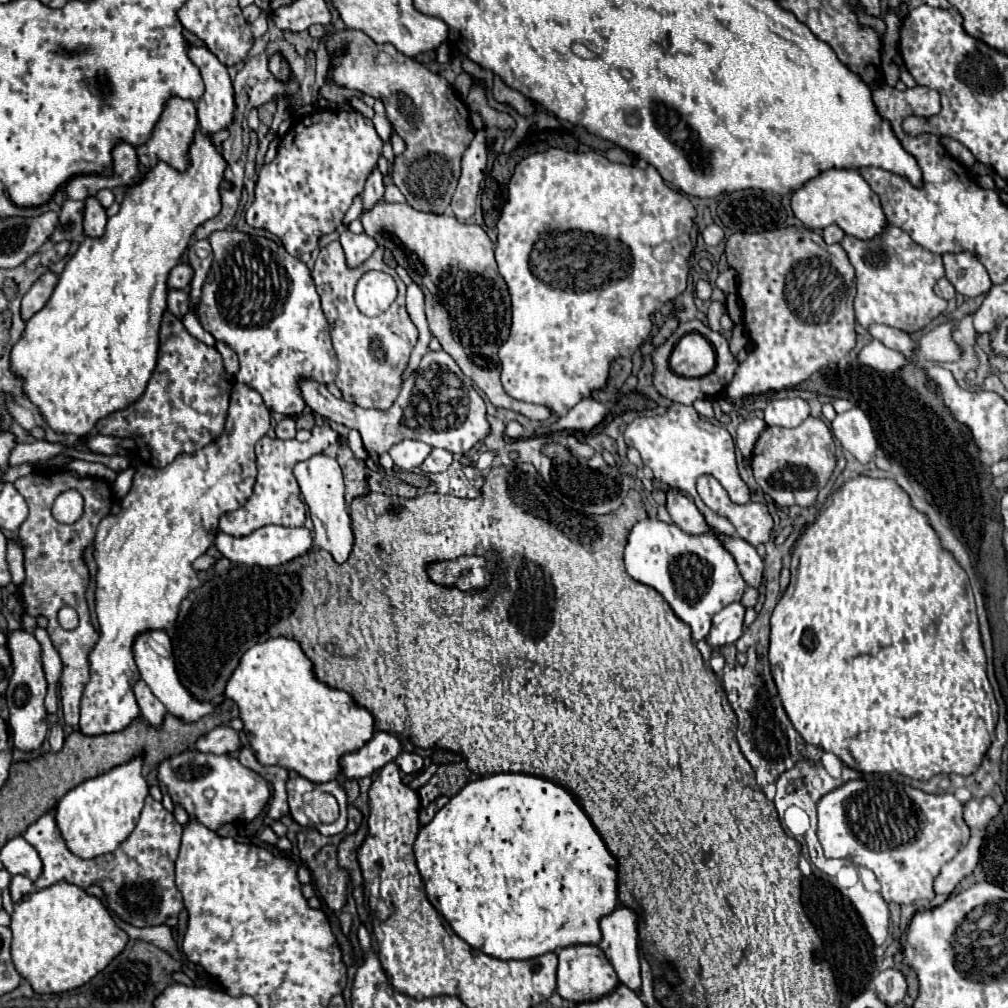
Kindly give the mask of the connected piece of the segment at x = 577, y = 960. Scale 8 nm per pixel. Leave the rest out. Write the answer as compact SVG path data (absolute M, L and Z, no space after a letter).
M576 944L576 946L568 946L556 952L558 954L558 970L556 970L556 992L570 1002L594 1002L600 1000L600 996L610 994L616 986L618 986L618 978L616 972L612 970L608 958L604 956L604 952L598 946L588 946L588 944Z

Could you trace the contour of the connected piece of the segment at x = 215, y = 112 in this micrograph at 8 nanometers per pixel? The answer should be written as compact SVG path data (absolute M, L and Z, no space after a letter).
M190 48L190 60L200 68L206 92L196 102L200 130L216 134L232 124L234 88L226 66L208 48Z

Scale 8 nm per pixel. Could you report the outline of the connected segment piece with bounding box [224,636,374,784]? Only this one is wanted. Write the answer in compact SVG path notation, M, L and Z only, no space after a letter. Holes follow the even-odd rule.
M268 638L266 642L258 642L246 650L226 684L224 696L236 702L240 720L244 722L244 734L260 764L294 770L316 784L338 778L340 756L362 748L374 734L372 714L350 700L350 694L328 688L324 682L320 682L314 674L310 658L302 652L300 644L290 638ZM292 686L298 686L300 690L292 692Z

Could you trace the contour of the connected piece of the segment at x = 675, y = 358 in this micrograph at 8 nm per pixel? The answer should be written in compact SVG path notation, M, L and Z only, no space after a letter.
M686 334L672 350L670 368L678 376L704 376L716 366L716 354L710 342L700 334Z

